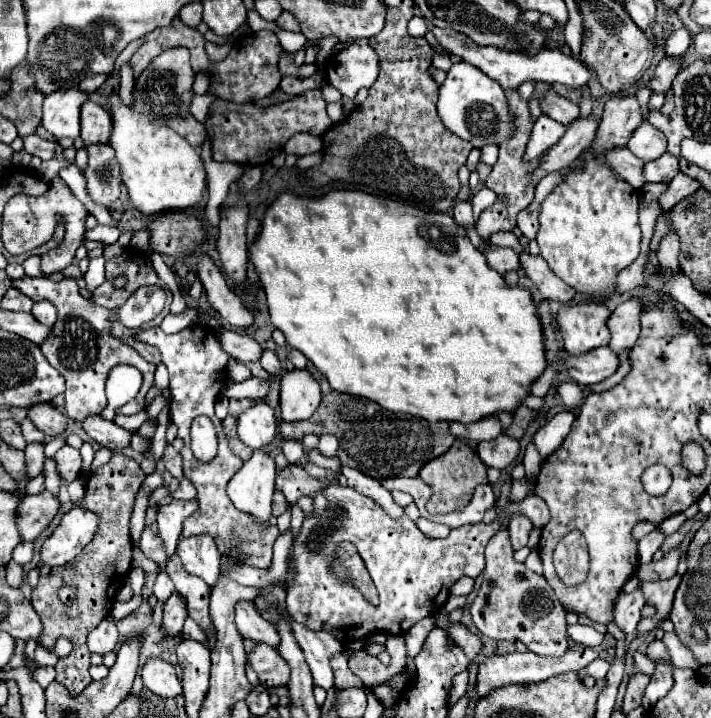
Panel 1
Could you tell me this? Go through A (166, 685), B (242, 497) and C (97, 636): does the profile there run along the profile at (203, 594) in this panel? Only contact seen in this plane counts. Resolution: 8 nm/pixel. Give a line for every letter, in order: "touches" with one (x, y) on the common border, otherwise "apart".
A: apart
B: apart
C: apart

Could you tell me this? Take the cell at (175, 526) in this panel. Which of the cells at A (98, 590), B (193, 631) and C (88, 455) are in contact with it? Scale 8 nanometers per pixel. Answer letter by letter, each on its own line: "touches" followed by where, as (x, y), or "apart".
A: apart
B: apart
C: apart

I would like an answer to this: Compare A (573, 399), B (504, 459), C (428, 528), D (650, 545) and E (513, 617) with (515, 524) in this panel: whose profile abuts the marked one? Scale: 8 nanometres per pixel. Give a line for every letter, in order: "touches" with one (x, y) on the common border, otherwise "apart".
A: apart
B: apart
C: apart
D: apart
E: touches (509, 536)

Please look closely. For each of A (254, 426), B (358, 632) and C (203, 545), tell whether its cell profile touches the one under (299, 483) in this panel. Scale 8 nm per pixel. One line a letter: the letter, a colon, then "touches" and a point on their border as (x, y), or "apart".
A: apart
B: touches (319, 490)
C: apart

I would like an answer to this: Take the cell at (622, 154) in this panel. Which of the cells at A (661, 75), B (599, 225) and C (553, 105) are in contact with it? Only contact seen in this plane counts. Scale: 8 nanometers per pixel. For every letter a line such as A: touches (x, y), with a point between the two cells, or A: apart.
A: apart
B: touches (618, 175)
C: apart

